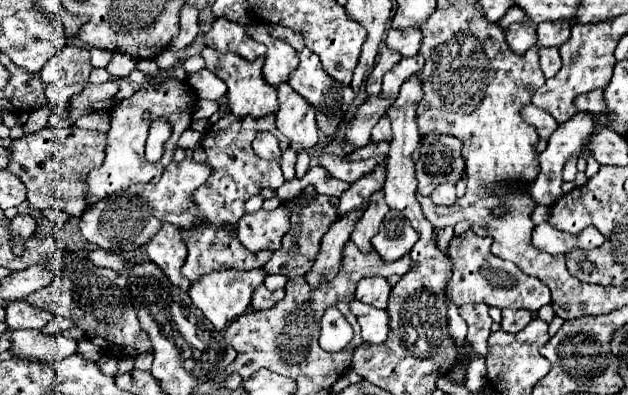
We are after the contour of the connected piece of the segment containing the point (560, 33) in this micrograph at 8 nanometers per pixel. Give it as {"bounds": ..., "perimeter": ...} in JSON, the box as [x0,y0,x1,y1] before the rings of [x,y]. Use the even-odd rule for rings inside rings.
{"bounds":[537,22,571,46],"perimeter":[[[543,22],[537,24],[537,44],[539,46],[561,46],[563,42],[569,40],[569,28],[571,24],[551,24]]]}

